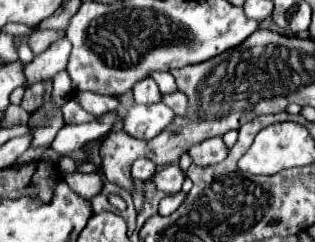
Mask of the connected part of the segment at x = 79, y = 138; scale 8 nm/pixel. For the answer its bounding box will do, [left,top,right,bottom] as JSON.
[51,113,119,157]

